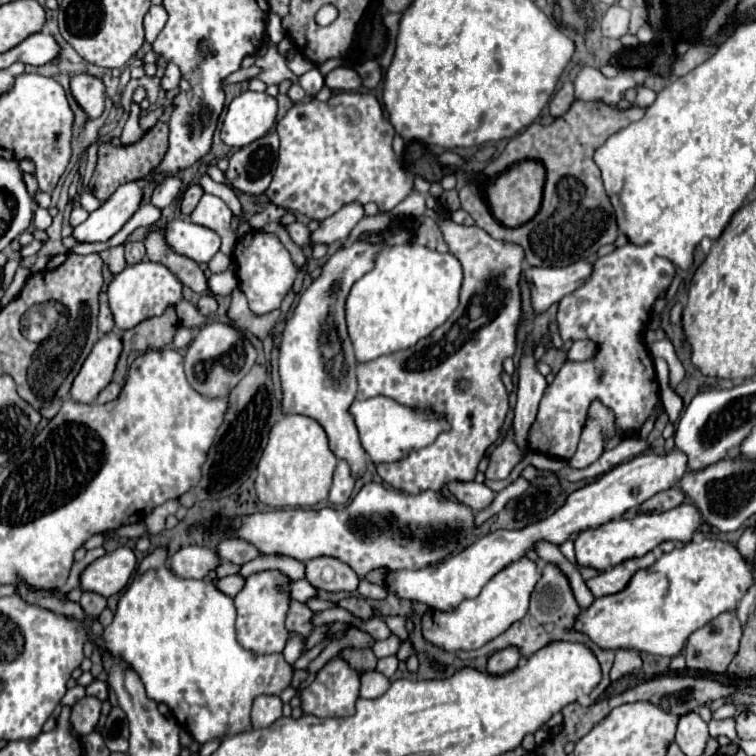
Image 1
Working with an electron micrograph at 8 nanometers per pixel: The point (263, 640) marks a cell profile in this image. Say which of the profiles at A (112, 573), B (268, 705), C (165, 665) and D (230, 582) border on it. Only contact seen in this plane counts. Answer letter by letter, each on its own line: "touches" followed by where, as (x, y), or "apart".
A: apart
B: apart
C: touches (240, 643)
D: touches (241, 589)

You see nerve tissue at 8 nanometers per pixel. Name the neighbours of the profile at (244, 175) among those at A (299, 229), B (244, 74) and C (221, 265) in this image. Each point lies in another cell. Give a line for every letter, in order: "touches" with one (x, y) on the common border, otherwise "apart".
A: apart
B: apart
C: apart

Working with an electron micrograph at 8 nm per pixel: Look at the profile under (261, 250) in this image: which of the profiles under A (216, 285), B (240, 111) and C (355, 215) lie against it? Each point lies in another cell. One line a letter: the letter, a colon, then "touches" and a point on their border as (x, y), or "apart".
A: touches (235, 277)
B: apart
C: apart

